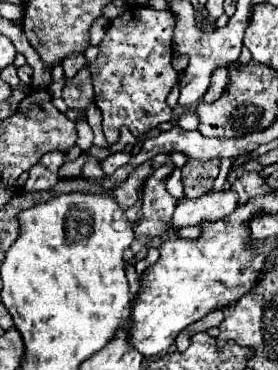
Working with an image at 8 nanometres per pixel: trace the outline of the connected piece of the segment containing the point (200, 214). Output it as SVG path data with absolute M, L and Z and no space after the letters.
M212 192L204 194L196 200L182 198L174 210L172 228L198 226L202 222L218 222L224 220L238 206L236 192Z

